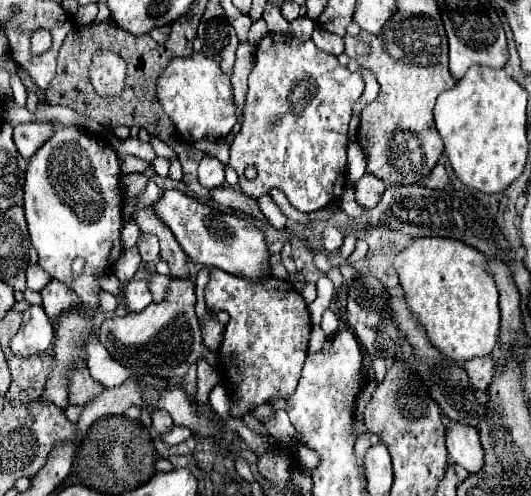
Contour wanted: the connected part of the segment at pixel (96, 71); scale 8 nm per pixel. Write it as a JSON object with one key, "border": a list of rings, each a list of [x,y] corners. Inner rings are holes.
{"border":[[[96,51],[88,77],[100,97],[114,97],[120,95],[124,89],[126,65],[122,57],[112,51]]]}

